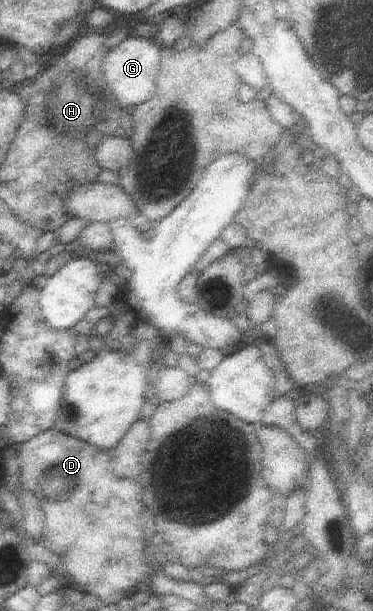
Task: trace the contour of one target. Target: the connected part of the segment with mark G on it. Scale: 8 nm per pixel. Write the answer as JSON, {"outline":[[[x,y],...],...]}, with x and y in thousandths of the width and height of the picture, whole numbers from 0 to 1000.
{"outline":[[[389,56],[365,62],[340,57],[314,75],[290,82],[273,106],[276,133],[314,172],[367,175],[416,155],[429,115],[429,82],[432,75],[416,59]]]}

